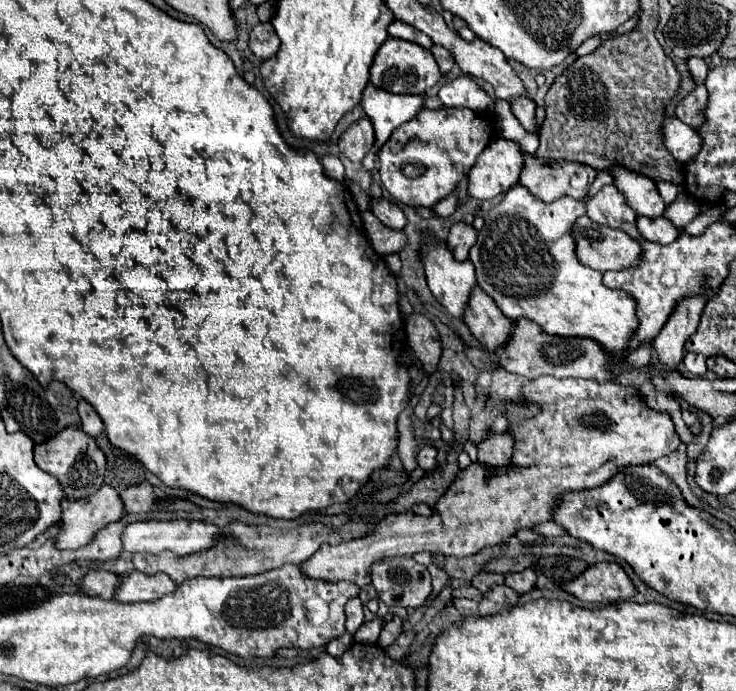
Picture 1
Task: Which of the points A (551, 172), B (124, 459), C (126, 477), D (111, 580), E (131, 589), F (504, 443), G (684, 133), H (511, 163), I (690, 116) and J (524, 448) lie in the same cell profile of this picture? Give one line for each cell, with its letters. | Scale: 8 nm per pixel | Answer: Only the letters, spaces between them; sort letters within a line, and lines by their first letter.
A
B C
D
E
F
G
H
I
J

